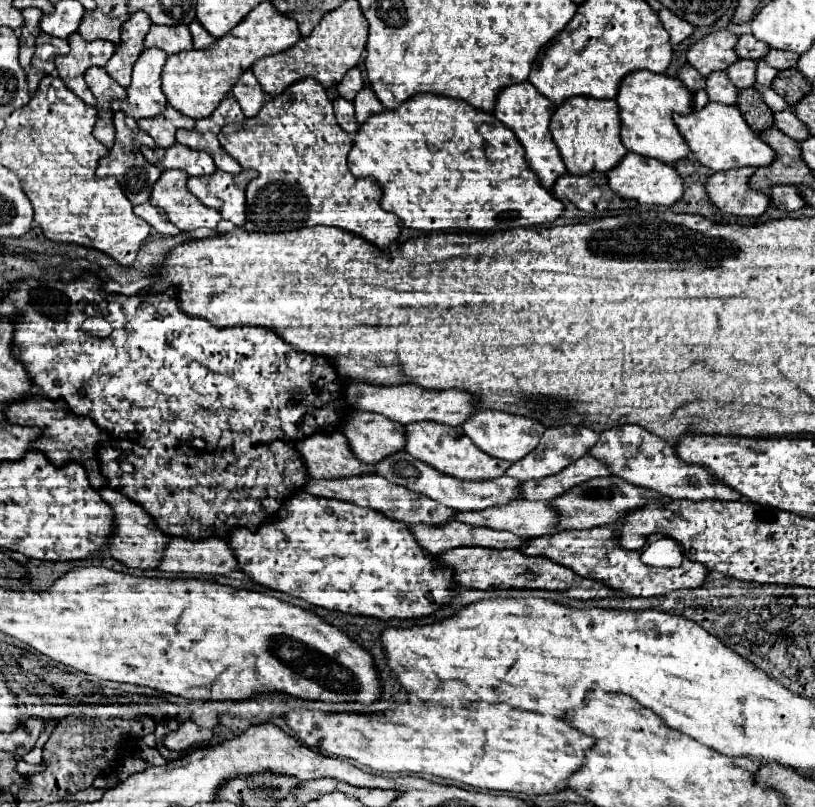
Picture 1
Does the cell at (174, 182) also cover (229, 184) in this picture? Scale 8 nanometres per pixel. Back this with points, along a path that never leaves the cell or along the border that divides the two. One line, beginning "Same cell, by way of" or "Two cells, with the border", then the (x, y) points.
Two cells, with the border (189, 176), (187, 182), (188, 189), (206, 207), (219, 211), (223, 219)

